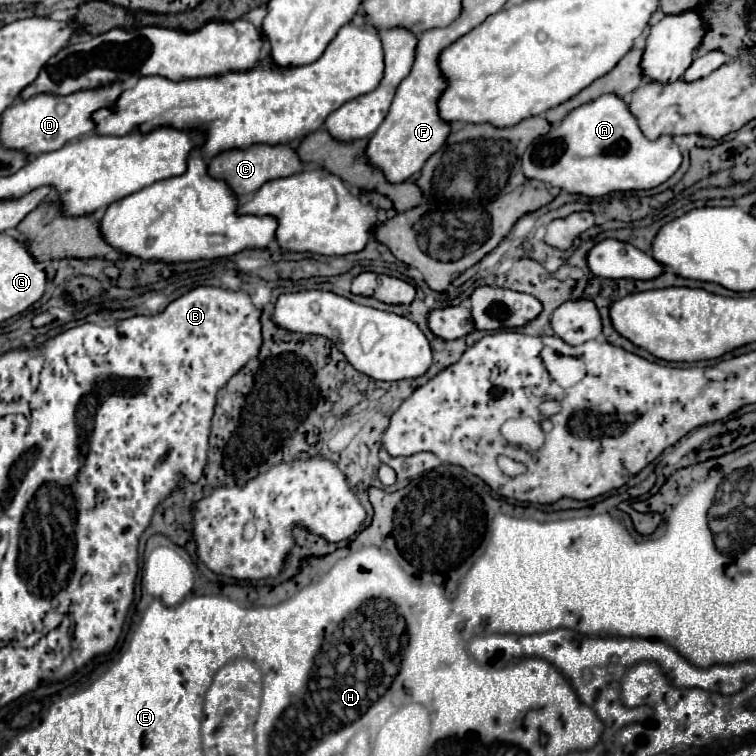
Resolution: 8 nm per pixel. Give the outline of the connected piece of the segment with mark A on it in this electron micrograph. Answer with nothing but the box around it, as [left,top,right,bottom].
[523,93,683,197]

